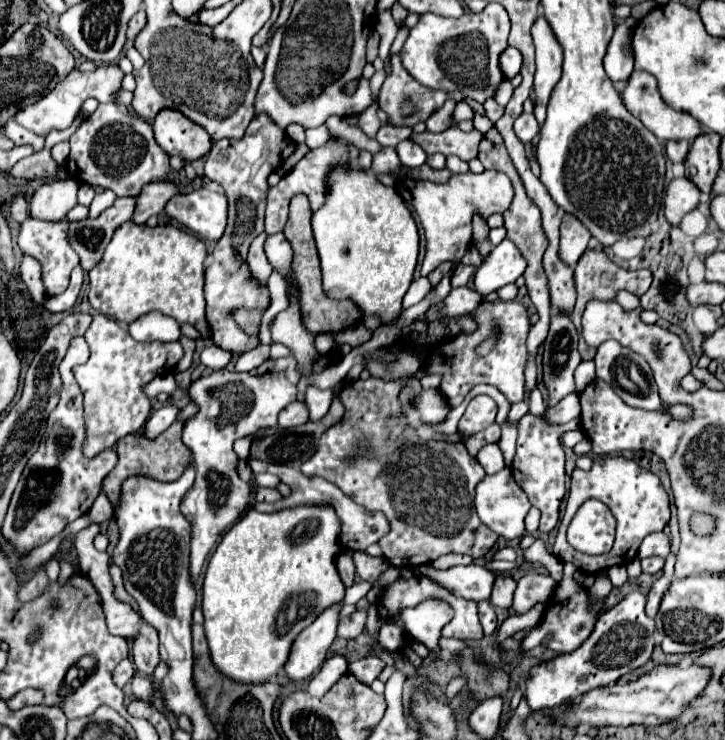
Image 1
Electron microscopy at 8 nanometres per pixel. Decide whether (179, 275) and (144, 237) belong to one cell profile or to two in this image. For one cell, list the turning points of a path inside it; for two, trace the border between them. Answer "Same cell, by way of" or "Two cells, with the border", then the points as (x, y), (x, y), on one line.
Same cell, by way of (176, 265)

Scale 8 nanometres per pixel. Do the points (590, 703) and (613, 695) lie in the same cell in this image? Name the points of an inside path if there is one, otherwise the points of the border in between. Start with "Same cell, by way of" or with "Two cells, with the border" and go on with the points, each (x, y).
Same cell, by way of (601, 700)

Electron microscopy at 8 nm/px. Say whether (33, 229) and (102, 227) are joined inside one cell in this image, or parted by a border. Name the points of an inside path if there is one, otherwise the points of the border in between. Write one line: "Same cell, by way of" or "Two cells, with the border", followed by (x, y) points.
Two cells, with the border (69, 223), (69, 242), (71, 243), (73, 250), (75, 250), (75, 252), (79, 255), (80, 265)

